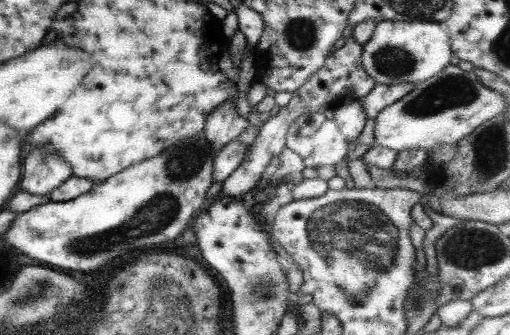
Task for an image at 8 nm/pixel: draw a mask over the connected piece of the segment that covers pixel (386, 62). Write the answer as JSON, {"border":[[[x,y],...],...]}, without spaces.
{"border":[[[378,21],[372,36],[361,47],[361,65],[376,84],[415,84],[450,65],[450,39],[442,23],[430,21]]]}

